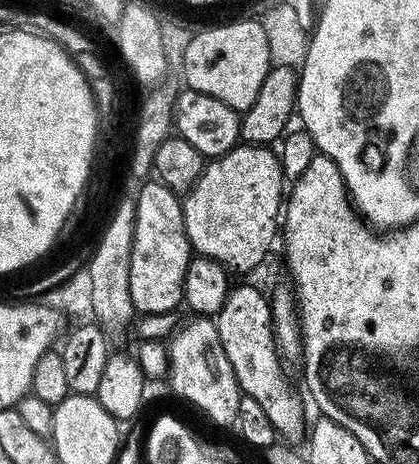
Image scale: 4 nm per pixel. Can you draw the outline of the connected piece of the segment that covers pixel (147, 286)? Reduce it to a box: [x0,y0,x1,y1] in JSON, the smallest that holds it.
[125,181,192,315]

